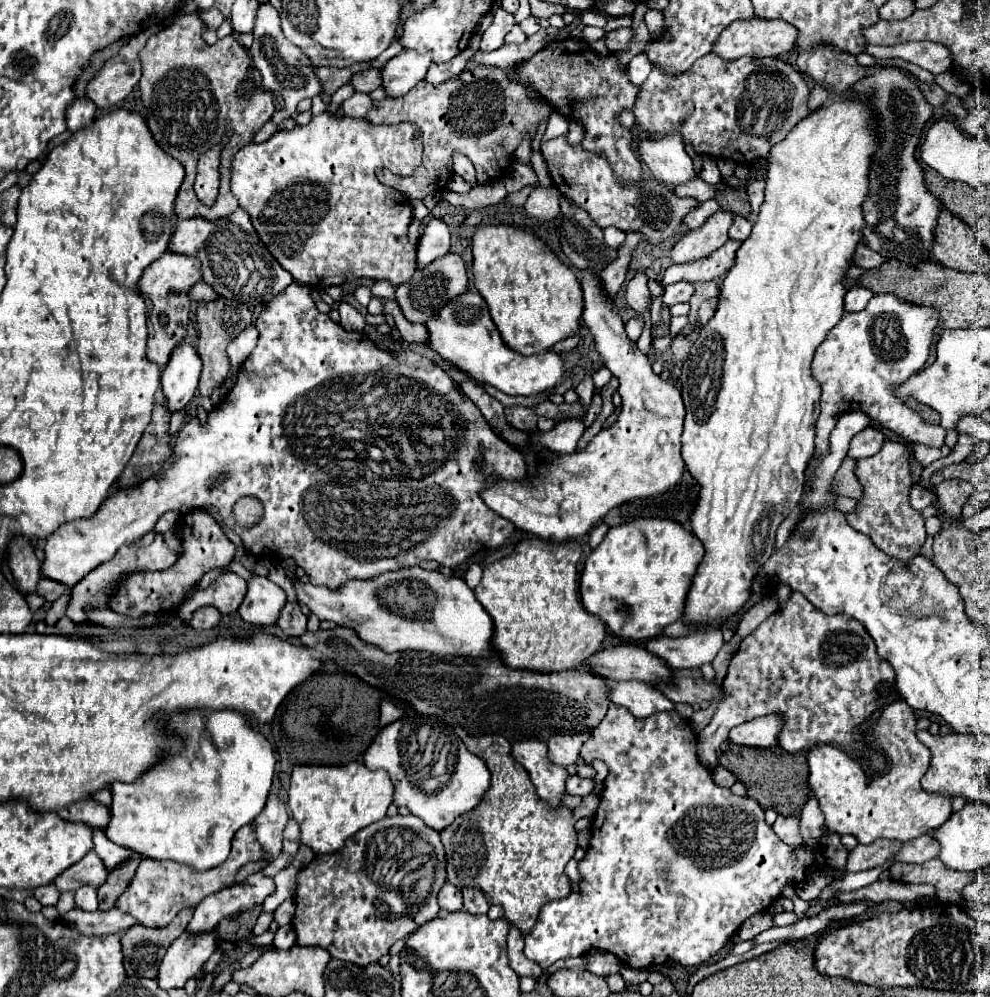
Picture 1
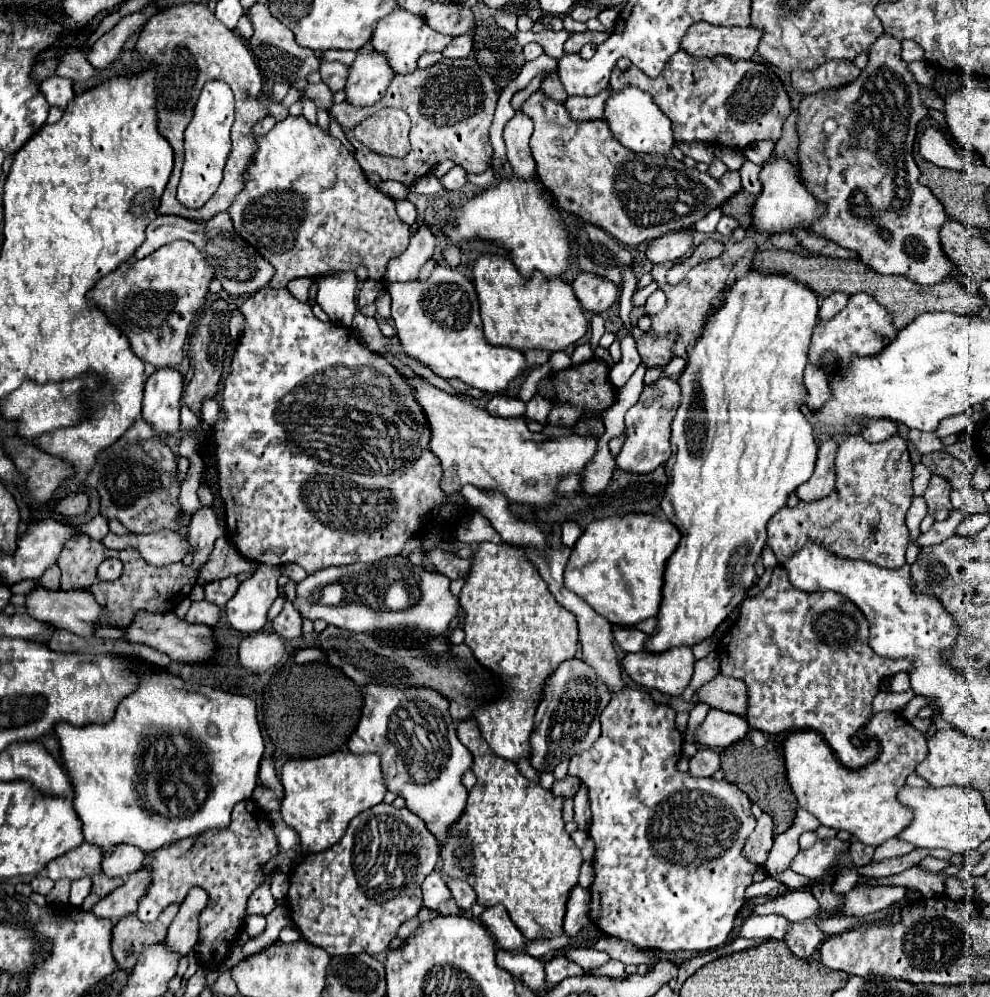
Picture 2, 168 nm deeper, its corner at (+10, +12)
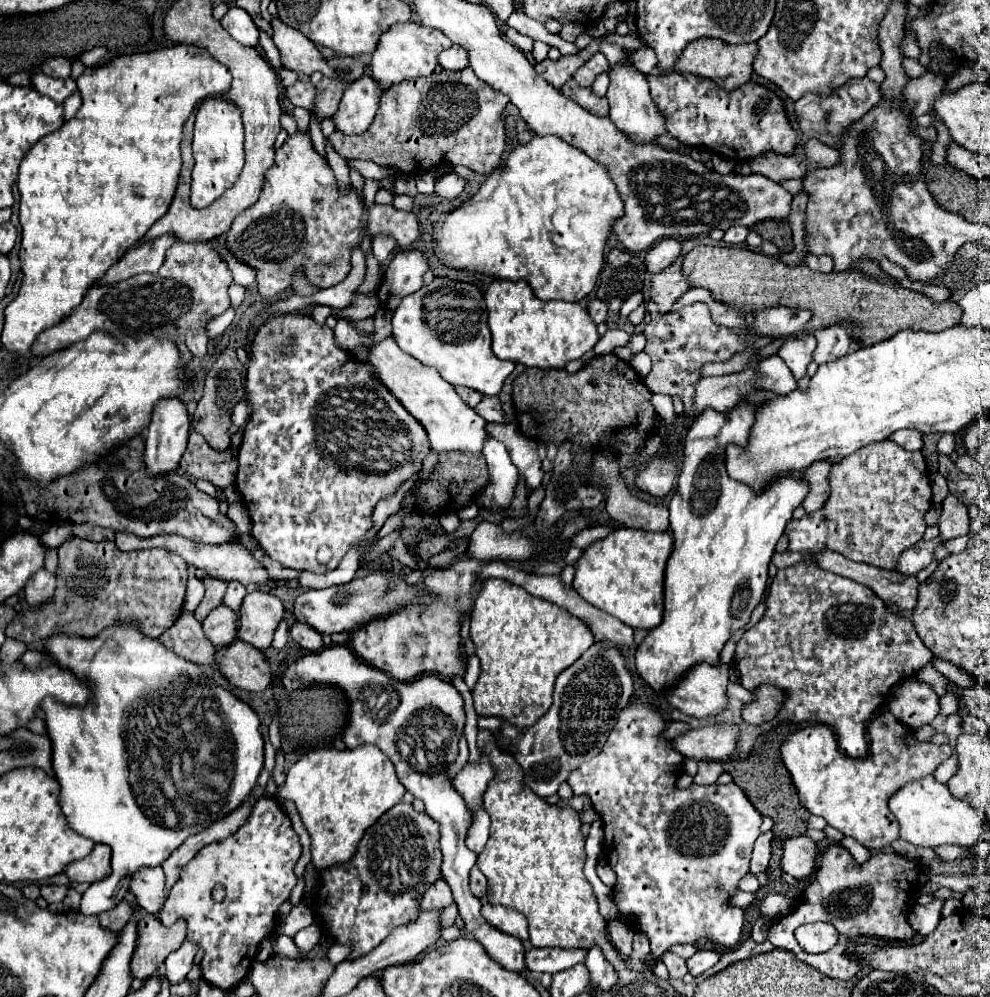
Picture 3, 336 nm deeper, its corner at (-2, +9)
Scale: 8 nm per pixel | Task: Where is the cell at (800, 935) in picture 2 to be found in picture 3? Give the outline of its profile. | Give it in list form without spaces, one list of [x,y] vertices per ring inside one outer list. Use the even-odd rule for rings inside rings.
[[[829,844],[821,850],[819,854],[819,864],[817,870],[811,878],[811,884],[805,888],[803,898],[797,902],[797,906],[793,906],[793,910],[789,910],[790,914],[781,916],[779,920],[775,920],[769,930],[767,930],[767,940],[775,946],[775,948],[783,948],[791,954],[795,954],[801,962],[817,968],[819,972],[823,972],[829,978],[835,980],[851,980],[853,976],[857,976],[863,968],[863,964],[859,962],[857,956],[851,954],[853,944],[857,942],[857,938],[883,938],[883,940],[911,940],[915,936],[915,930],[909,924],[909,904],[915,900],[917,892],[919,892],[919,884],[921,884],[921,876],[925,874],[921,862],[913,862],[907,860],[895,852],[877,852],[873,854],[865,864],[857,864],[851,854],[847,850],[843,850],[843,846],[839,844]],[[829,912],[843,912],[843,918],[835,916],[831,918]],[[814,922],[831,922],[837,930],[839,930],[839,942],[827,950],[825,954],[807,954],[799,948],[799,944],[795,942],[795,928],[799,928],[801,924]]]

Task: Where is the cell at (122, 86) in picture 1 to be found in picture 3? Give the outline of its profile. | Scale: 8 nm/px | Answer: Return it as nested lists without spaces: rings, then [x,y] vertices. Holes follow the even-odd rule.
[[[47,58],[41,62],[41,72],[53,78],[67,78],[71,74],[71,64],[67,58]]]

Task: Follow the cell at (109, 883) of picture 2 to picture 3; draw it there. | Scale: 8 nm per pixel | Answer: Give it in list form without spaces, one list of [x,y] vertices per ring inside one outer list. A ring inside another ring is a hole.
[[[123,900],[115,910],[109,910],[105,914],[99,914],[99,924],[111,932],[121,932],[123,926],[131,918],[131,904]]]

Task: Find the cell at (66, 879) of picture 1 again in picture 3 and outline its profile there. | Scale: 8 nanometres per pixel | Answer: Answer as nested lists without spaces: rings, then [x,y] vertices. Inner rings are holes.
[[[95,844],[93,852],[83,858],[75,860],[65,868],[71,882],[99,882],[111,874],[111,848],[105,844]]]

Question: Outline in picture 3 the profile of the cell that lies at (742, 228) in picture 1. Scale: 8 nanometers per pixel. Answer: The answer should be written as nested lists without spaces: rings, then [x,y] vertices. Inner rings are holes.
[[[731,226],[731,228],[725,232],[725,236],[723,236],[723,242],[739,246],[739,244],[743,244],[743,242],[745,242],[745,236],[747,236],[747,232],[749,232],[749,230],[747,230],[745,226]]]

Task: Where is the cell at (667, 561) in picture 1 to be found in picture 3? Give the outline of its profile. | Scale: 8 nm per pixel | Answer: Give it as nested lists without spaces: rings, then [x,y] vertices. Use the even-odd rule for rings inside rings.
[[[619,528],[581,554],[575,564],[573,588],[585,602],[619,618],[633,630],[651,630],[663,618],[663,576],[671,548],[673,538],[669,532]]]

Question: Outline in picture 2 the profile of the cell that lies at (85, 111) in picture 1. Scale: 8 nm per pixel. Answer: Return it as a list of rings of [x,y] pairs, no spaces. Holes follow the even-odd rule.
[[[57,75],[51,79],[45,79],[41,83],[41,91],[45,93],[45,99],[59,109],[65,109],[69,105],[69,101],[73,101],[73,97],[75,97],[73,81],[57,77]]]

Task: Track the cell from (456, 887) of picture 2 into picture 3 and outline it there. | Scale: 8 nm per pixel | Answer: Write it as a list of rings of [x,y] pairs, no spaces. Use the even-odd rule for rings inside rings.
[[[473,866],[473,870],[471,870],[469,888],[471,888],[471,892],[473,892],[477,898],[481,898],[481,896],[487,892],[487,878],[483,876],[483,872],[481,872],[477,866]]]

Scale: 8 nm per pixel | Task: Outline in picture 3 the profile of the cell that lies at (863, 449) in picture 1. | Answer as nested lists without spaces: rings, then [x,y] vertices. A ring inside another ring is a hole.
[[[897,430],[897,434],[893,434],[891,440],[897,442],[905,450],[921,450],[921,446],[923,446],[921,432],[917,432],[917,430]]]

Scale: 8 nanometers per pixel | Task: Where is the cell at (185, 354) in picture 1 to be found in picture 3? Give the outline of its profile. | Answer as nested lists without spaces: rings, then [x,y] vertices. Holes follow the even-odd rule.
[[[169,398],[161,400],[155,406],[153,420],[149,424],[147,440],[145,440],[145,466],[149,476],[163,476],[171,474],[179,468],[179,460],[187,448],[187,438],[189,438],[189,416],[185,410],[185,404],[179,398]]]

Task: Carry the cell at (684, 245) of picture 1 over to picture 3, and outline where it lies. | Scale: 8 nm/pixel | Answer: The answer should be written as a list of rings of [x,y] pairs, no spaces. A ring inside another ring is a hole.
[[[673,238],[669,240],[659,240],[657,244],[653,244],[647,254],[645,254],[645,266],[651,274],[657,274],[661,270],[665,270],[677,256],[681,254],[681,244]]]

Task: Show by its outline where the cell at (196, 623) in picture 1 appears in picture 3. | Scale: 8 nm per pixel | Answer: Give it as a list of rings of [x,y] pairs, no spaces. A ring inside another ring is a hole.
[[[217,606],[205,618],[203,632],[215,648],[229,646],[237,636],[237,614],[227,606]]]

